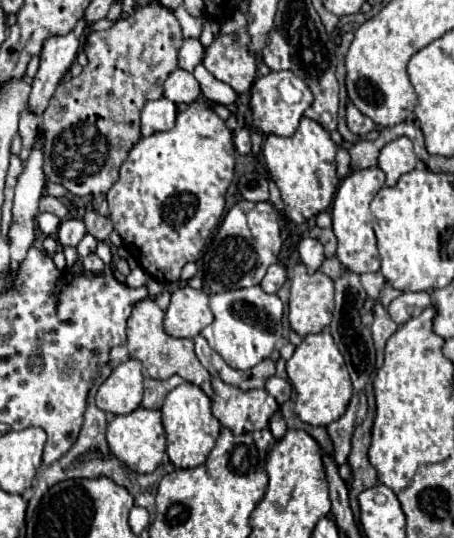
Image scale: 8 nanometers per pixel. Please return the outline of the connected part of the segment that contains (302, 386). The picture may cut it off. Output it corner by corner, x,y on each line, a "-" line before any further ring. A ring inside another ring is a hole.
328,331
306,335
302,343
296,347
294,355
286,361
286,371
288,371
288,379
296,389
294,409
304,423
310,423
314,427
326,427
332,421
336,421
340,415
344,415
352,395
352,385
350,385
344,357
338,351

